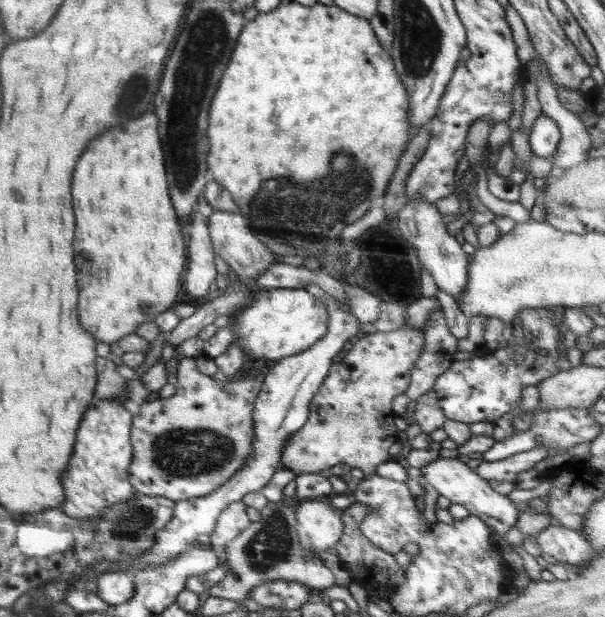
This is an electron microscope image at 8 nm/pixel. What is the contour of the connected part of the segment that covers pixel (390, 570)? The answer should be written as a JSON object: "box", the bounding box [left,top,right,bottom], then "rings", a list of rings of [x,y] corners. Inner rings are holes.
{"box":[333,502,407,593],"rings":[[[356,502],[340,511],[344,523],[344,534],[333,547],[336,549],[341,569],[348,573],[352,583],[359,584],[366,591],[389,590],[392,593],[398,590],[406,582],[407,577],[406,570],[401,567],[398,557],[379,549],[367,538],[364,538],[359,530],[359,525],[371,515],[372,508],[368,504]]]}

